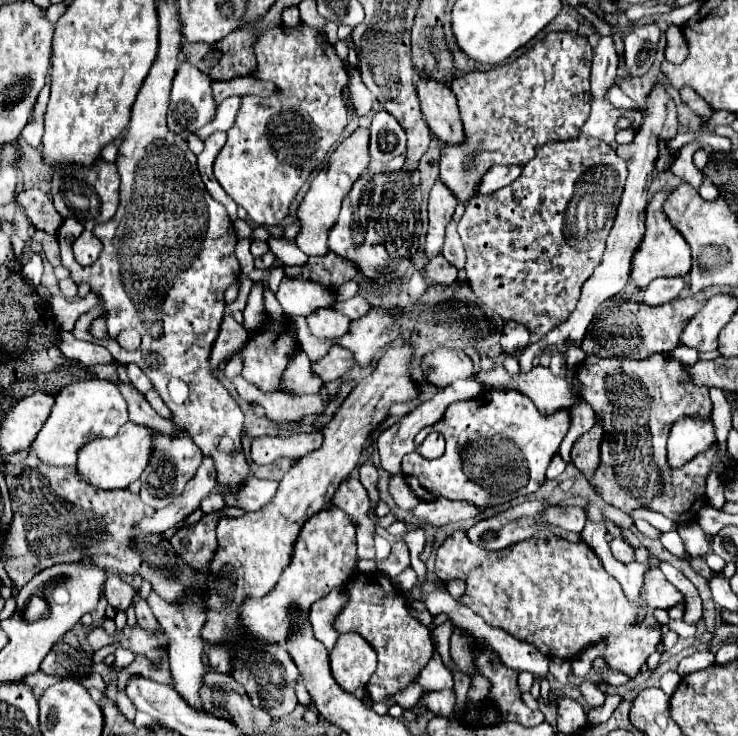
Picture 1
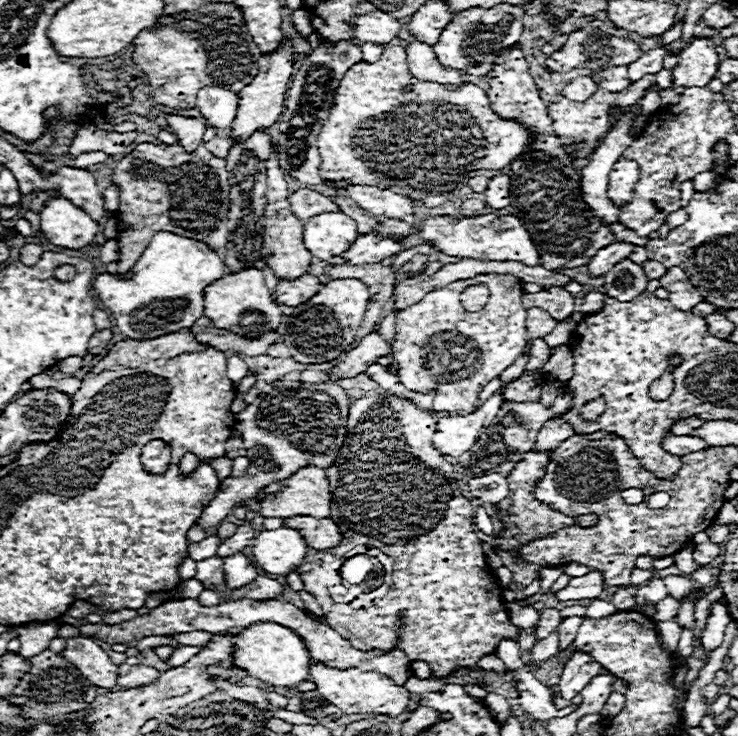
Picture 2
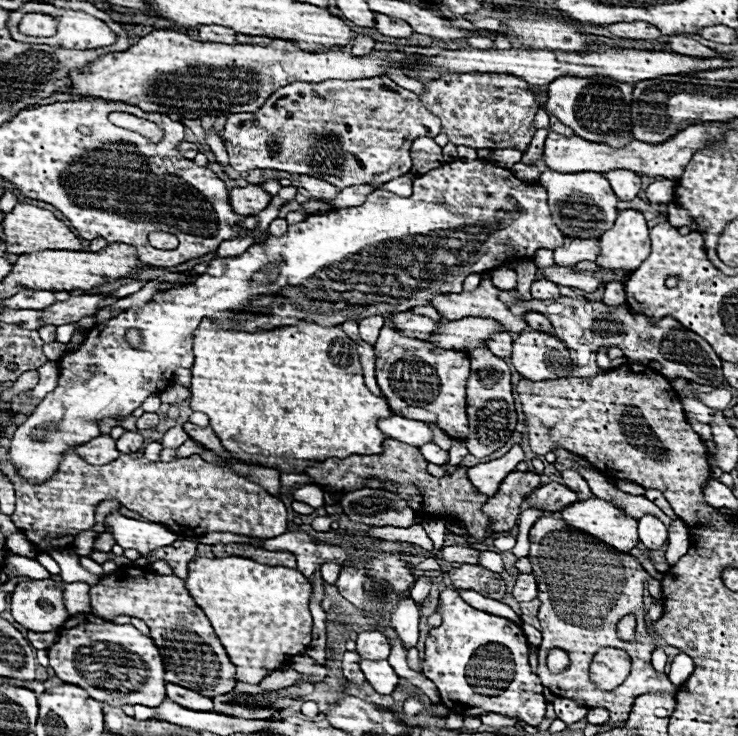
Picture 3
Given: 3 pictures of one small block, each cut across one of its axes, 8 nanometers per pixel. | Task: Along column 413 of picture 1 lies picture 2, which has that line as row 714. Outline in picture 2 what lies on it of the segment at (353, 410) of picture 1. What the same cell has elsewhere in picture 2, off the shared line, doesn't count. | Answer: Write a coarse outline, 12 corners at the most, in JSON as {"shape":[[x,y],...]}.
{"shape":[[312,660],[312,682],[344,714],[408,710],[410,692],[380,672]]}

